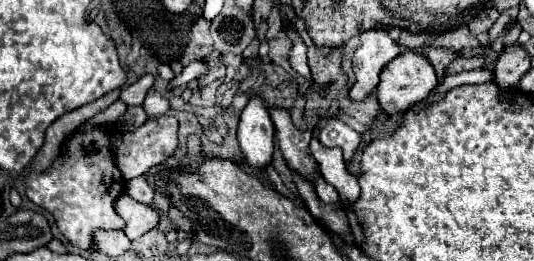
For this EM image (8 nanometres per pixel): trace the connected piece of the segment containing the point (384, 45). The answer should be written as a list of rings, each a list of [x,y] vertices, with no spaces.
[[[384,28],[362,32],[360,38],[362,46],[356,50],[352,60],[356,82],[350,88],[350,100],[354,102],[364,102],[368,94],[376,90],[382,68],[402,52]]]

